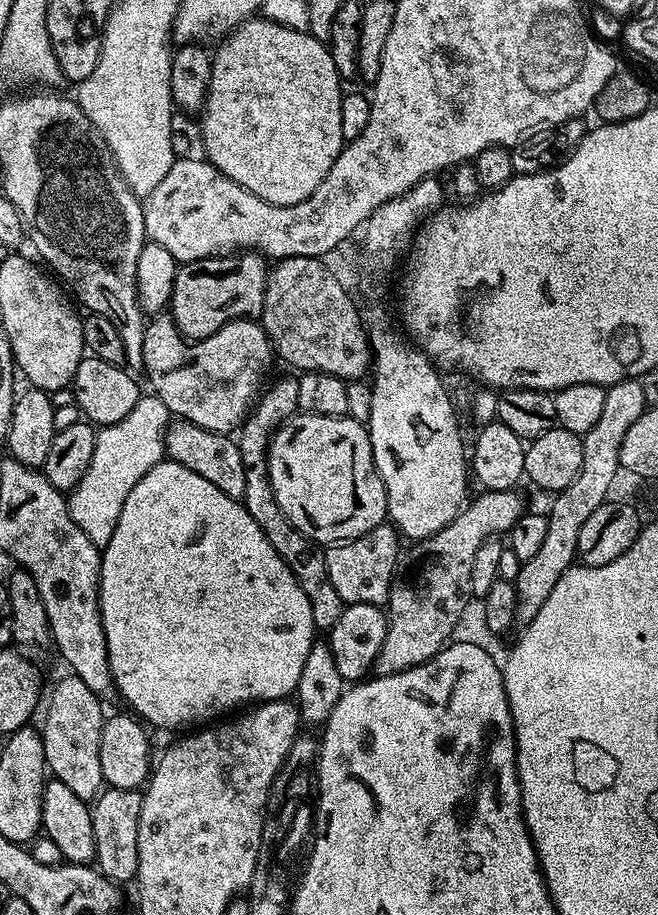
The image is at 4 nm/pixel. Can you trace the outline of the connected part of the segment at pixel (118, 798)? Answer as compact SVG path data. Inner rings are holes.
M105 787L91 801L94 822L95 867L107 880L121 886L135 881L138 870L138 818L142 814L143 795L135 788Z

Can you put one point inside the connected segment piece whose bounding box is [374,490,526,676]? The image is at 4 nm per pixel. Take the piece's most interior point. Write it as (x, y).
(426, 601)

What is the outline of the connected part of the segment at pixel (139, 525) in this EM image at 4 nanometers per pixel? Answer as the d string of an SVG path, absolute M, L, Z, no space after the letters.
M167 458L154 465L141 478L138 486L130 490L126 506L122 506L122 514L118 514L118 526L114 526L110 542L103 545L100 553L100 617L102 630L106 634L106 650L115 691L118 696L120 692L121 698L133 708L129 709L153 729L156 727L192 730L253 702L291 697L298 686L298 678L302 675L302 666L306 666L306 654L310 654L318 636L314 618L310 618L310 598L302 594L298 578L290 574L290 566L286 566L286 562L282 562L282 554L278 554L278 550L270 546L270 538L262 534L262 526L258 526L258 522L250 518L243 503L222 494L222 490L218 490L214 482L206 482L202 474Z

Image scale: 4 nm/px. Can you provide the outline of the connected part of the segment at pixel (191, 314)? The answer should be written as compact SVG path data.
M251 250L180 264L176 270L170 305L176 329L189 341L201 340L231 320L259 317L264 309L269 267L265 257Z

